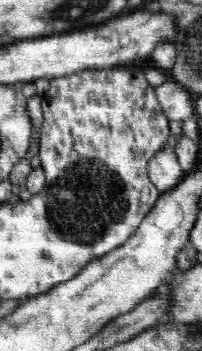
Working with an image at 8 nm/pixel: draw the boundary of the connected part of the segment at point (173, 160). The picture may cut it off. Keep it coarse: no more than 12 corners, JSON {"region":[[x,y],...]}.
{"region":[[173,147],[149,159],[148,177],[161,193],[183,178]]}

